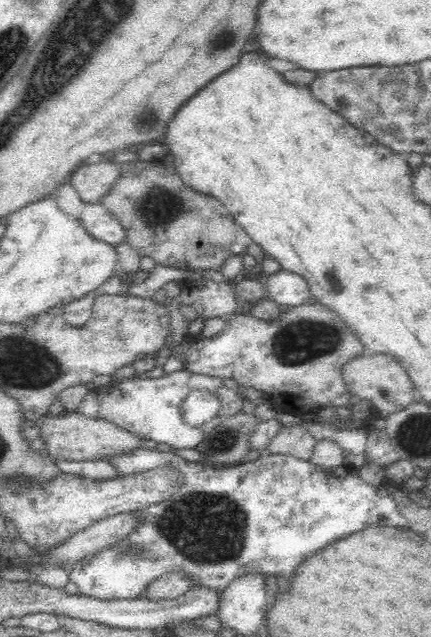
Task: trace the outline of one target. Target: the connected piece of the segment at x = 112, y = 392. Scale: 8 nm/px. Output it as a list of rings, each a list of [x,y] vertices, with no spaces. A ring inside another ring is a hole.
[[[184,368],[180,372],[166,374],[162,378],[136,378],[134,376],[124,382],[110,382],[108,386],[98,386],[84,396],[76,412],[88,418],[106,418],[118,424],[120,428],[130,430],[132,434],[140,436],[142,440],[154,440],[154,442],[168,444],[170,448],[182,450],[182,448],[196,448],[200,442],[206,440],[206,436],[210,436],[210,432],[220,420],[228,418],[230,414],[240,412],[242,406],[244,406],[244,398],[236,390],[226,388],[222,378],[194,374]],[[192,392],[210,392],[218,400],[216,416],[198,426],[190,426],[182,420],[182,404],[186,396]]]

